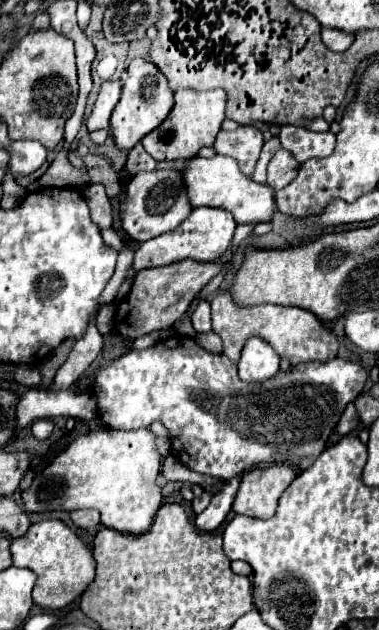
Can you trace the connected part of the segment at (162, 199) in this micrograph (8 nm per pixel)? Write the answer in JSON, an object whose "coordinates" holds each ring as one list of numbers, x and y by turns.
{"coordinates":[[153,170,137,174,129,186,125,200,121,202,121,226,135,242,147,242,157,238,157,234,165,234,175,230,189,214,191,204,187,200,187,190,181,180,181,174,175,170]]}

